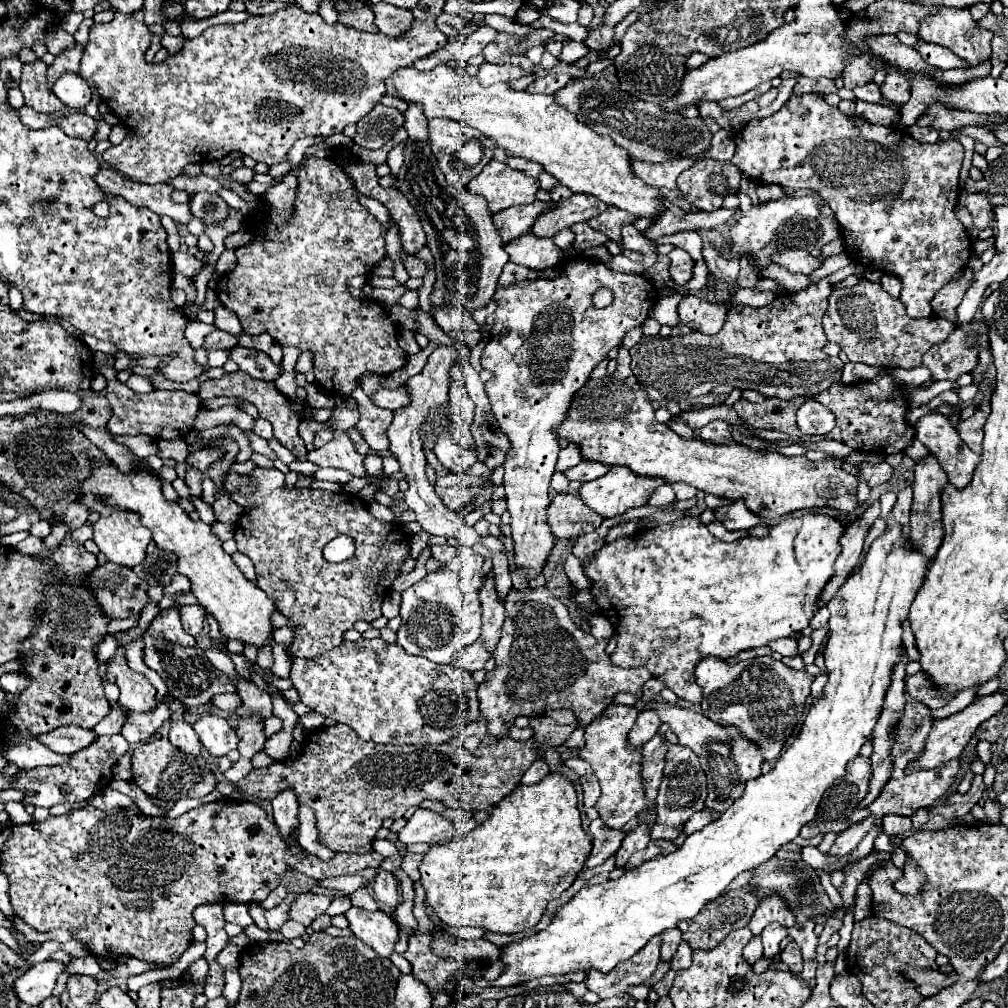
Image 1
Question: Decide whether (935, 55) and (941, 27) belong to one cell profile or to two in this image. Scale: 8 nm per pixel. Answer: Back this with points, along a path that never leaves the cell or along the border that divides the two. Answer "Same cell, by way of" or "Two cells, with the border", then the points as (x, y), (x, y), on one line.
Two cells, with the border (919, 39), (949, 48), (958, 58), (964, 60), (966, 67)

